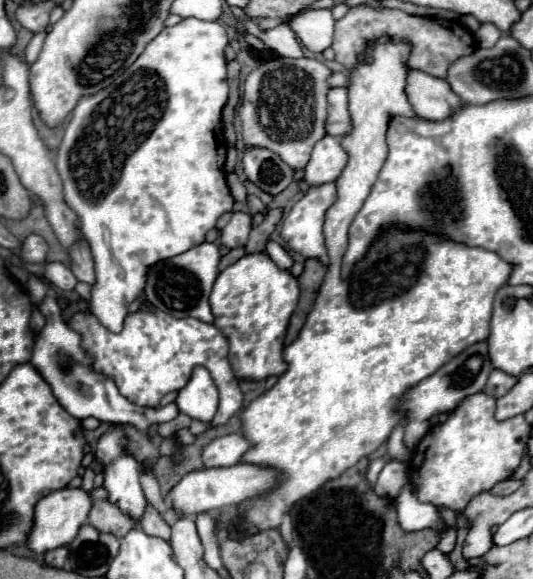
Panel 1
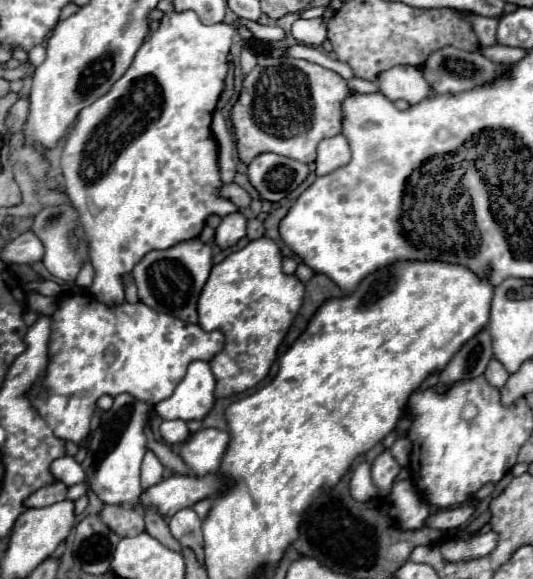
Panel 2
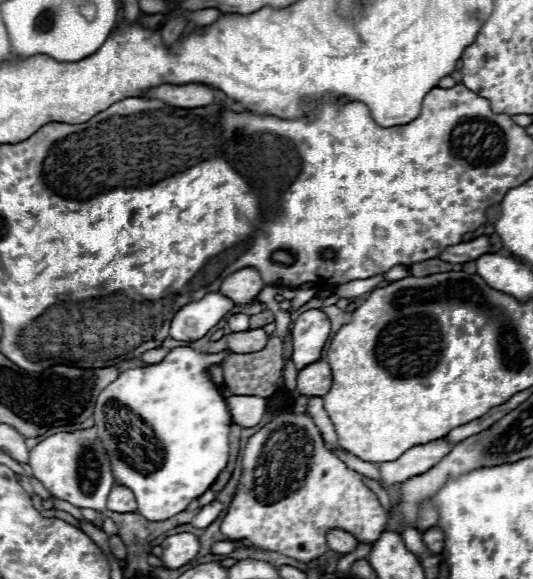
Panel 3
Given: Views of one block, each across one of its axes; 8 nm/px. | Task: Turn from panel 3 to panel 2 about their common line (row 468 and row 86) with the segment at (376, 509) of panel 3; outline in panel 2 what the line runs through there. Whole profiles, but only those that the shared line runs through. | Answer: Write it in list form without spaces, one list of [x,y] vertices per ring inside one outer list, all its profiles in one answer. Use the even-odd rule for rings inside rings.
[[[258,58],[254,70],[244,78],[242,92],[230,110],[240,158],[274,152],[306,164],[316,160],[320,140],[340,134],[342,102],[354,90],[334,70],[296,58]]]

